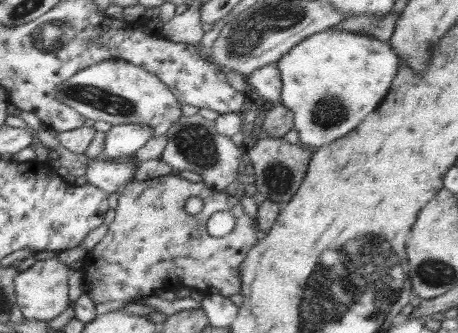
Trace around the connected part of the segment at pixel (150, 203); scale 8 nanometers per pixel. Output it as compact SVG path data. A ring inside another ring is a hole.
M177 173L159 176L153 179L138 181L134 179L119 192L115 218L108 225L108 232L83 260L81 271L86 284L86 294L89 294L95 304L112 300L127 300L133 302L135 298L151 296L157 289L176 291L178 288L197 288L200 293L233 296L241 290L239 266L255 243L262 238L262 233L245 211L237 197L221 194L207 186L203 181L191 182ZM191 196L198 196L204 207L196 215L185 211L185 202ZM217 211L229 211L235 216L235 228L221 238L215 238L207 232L207 221Z

